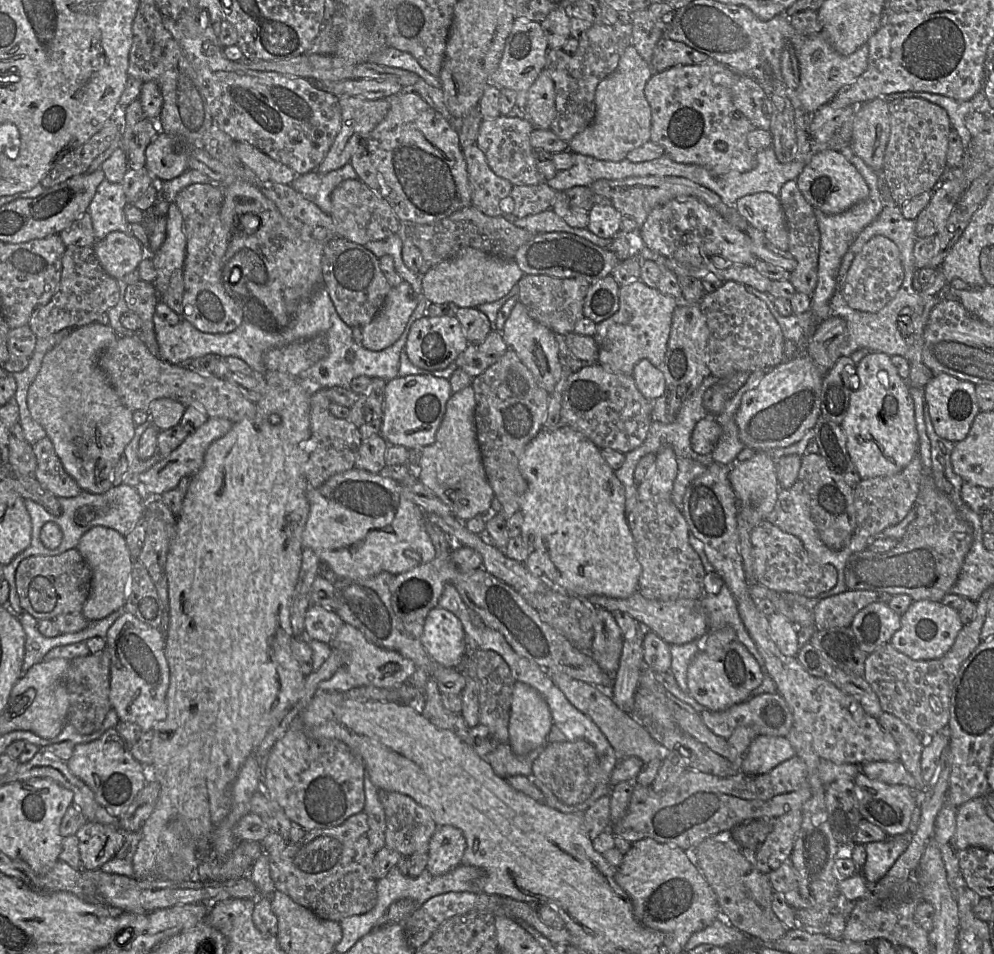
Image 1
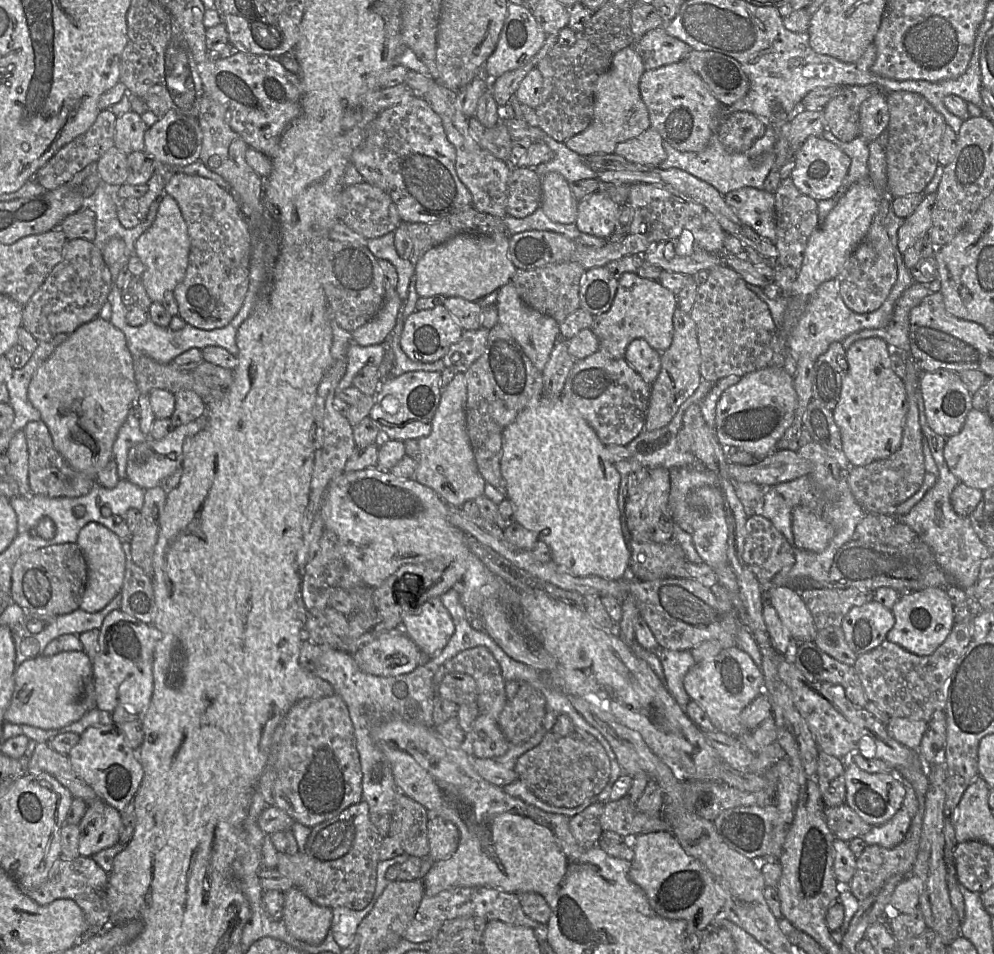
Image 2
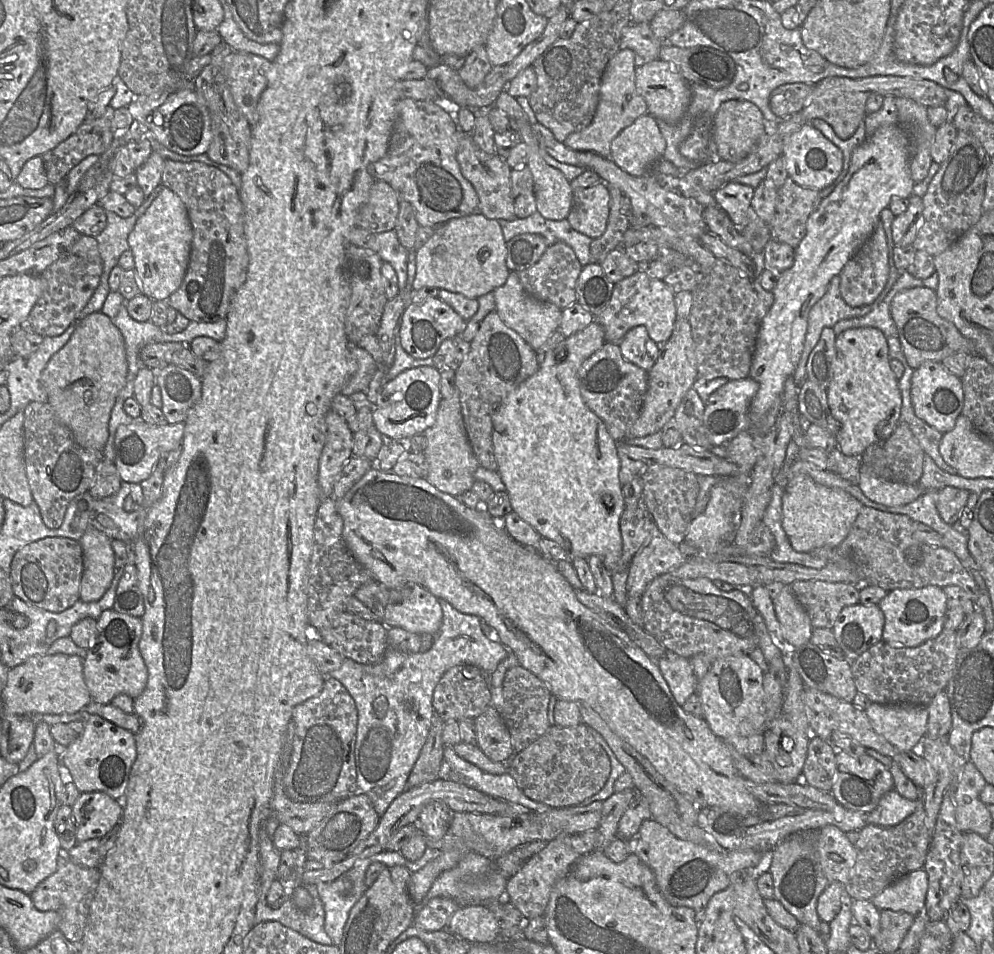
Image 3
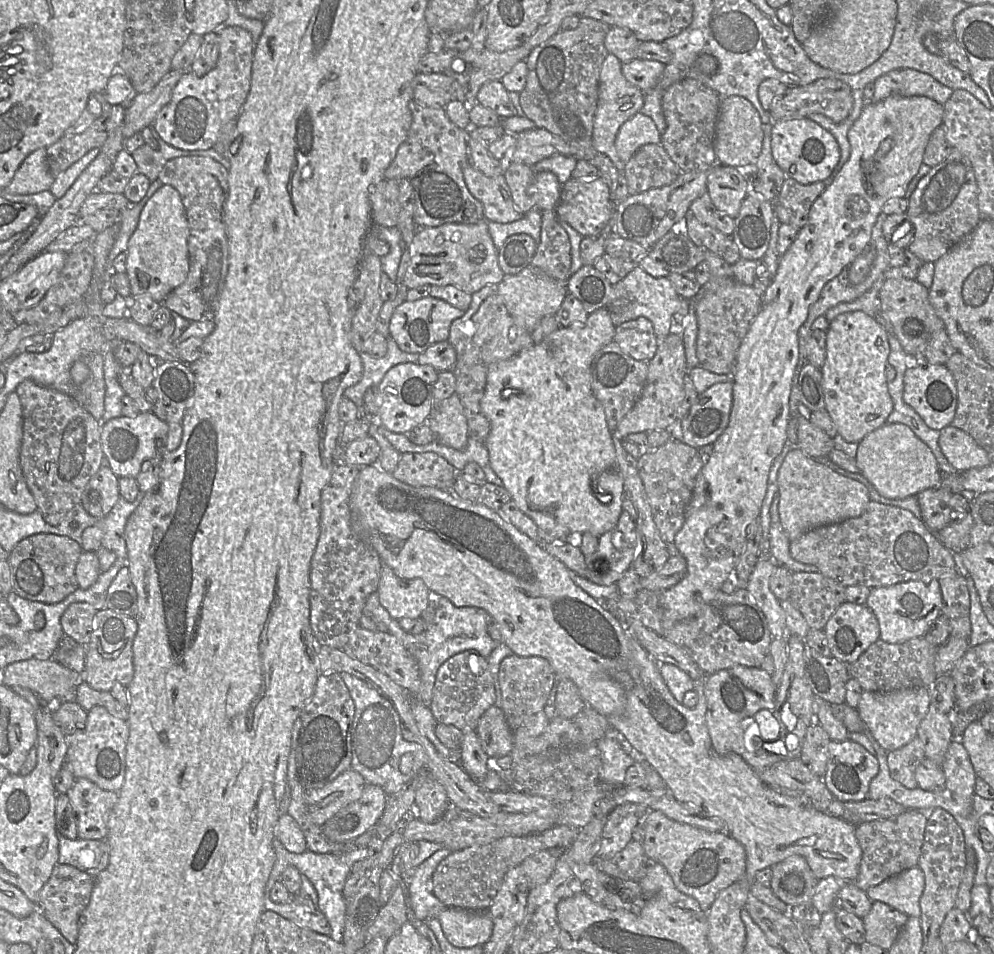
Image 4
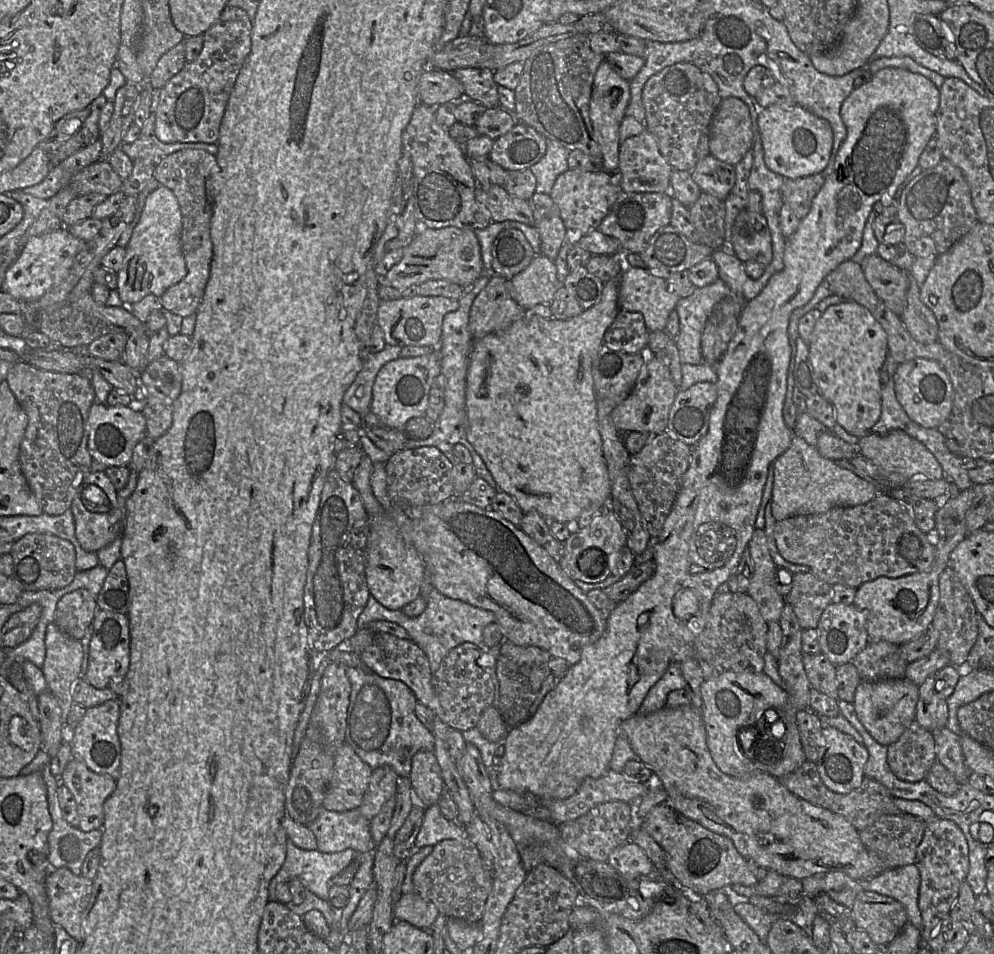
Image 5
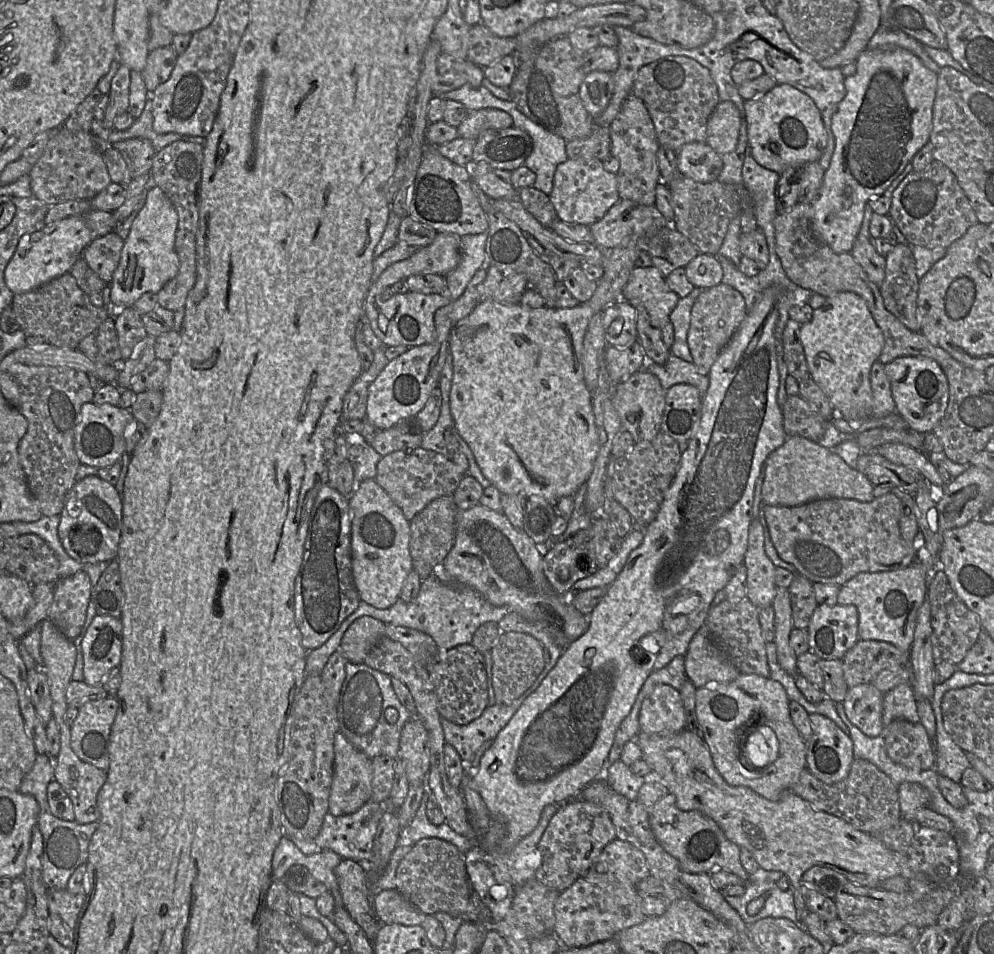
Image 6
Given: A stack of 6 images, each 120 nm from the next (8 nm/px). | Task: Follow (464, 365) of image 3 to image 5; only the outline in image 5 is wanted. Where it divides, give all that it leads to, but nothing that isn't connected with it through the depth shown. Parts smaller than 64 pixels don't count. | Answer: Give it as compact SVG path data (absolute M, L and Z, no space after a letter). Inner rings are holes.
M493 273L472 304L469 332L473 340L478 340L490 333L505 330L525 316L526 310L509 294L507 280Z

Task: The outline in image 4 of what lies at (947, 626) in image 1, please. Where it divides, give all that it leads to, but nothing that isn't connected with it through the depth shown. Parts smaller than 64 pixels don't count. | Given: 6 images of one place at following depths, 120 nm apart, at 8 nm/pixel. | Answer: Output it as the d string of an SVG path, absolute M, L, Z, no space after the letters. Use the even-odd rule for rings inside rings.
M939 580L908 581L887 587L871 588L865 603L878 619L880 639L886 643L902 643L913 638L924 638L936 618L941 615L942 592Z

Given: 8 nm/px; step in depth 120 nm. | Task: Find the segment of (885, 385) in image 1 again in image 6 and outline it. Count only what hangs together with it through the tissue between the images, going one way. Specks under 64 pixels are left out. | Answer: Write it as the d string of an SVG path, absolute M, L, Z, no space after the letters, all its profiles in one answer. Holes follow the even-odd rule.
M840 292L825 298L820 308L813 309L811 320L800 325L800 341L811 379L827 396L837 416L847 422L871 420L869 374L883 349L883 333L859 295Z

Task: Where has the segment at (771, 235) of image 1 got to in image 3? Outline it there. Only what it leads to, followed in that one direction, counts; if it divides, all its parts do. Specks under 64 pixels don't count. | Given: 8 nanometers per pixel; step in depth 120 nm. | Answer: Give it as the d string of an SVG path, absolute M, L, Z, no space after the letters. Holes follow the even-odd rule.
M730 181L713 192L718 206L740 231L753 216L751 207L753 195L754 188L735 181Z

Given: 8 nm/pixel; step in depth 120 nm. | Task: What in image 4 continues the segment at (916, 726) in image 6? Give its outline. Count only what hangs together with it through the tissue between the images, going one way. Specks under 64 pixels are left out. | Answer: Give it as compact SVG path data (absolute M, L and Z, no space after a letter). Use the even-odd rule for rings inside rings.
M918 736L906 745L888 752L888 767L894 780L908 789L918 787L915 769L925 759L924 746Z

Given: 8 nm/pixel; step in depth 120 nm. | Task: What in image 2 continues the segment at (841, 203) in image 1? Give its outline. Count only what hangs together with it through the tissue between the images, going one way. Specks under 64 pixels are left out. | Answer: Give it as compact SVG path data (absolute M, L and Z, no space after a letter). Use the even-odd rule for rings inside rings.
M810 136L798 149L790 178L802 193L818 202L835 196L848 173L850 164L851 159L835 144L822 136Z

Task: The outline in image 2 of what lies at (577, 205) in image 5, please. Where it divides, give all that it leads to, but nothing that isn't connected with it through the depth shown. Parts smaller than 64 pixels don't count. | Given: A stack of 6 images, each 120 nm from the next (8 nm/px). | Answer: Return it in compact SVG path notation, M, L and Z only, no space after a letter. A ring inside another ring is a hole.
M596 191L578 202L576 226L589 235L607 239L615 231L620 206L607 194Z

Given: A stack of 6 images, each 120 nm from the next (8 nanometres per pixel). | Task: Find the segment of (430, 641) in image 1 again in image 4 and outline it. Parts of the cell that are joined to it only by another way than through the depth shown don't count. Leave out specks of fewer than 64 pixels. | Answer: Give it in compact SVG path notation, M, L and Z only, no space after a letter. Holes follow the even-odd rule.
M386 564L381 567L377 592L380 604L396 620L420 618L433 597L422 579L402 579Z

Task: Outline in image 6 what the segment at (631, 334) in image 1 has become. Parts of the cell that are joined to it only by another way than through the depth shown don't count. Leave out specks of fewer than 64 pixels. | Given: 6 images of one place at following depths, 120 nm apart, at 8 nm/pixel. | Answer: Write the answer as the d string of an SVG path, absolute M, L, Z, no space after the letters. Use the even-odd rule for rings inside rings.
M634 267L622 290L623 300L632 306L644 306L650 323L661 329L668 321L679 296L665 282L665 277L655 267Z

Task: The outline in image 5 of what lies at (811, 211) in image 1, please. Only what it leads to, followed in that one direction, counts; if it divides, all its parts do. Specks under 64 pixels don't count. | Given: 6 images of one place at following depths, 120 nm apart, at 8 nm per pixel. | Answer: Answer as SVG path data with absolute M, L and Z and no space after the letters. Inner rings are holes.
M822 172L800 178L784 178L781 187L783 203L787 204L800 220L803 219L824 181Z

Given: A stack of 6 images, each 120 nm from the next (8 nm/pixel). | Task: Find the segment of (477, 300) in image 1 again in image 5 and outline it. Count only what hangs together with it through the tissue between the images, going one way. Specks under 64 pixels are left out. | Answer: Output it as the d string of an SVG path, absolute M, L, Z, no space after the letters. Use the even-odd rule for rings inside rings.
M453 226L433 229L421 227L411 243L404 248L404 256L382 278L398 290L411 285L420 285L428 280L449 280L464 289L472 285L484 274L491 276L493 271L484 270L481 246L474 230Z

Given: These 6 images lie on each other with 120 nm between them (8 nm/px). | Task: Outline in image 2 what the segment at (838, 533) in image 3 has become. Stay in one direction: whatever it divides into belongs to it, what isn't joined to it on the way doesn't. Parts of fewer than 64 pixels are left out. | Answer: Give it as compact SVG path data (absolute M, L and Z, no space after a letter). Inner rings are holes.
M803 506L793 509L792 531L796 547L815 553L824 551L835 535L832 524Z

